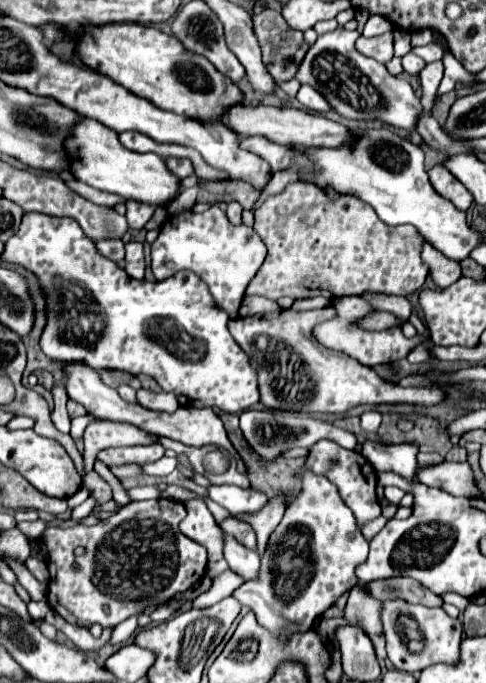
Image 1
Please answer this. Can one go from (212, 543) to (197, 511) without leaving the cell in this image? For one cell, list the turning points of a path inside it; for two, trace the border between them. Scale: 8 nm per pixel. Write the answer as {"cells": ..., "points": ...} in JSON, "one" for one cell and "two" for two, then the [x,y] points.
{"cells":"one","points":[[207,526]]}

